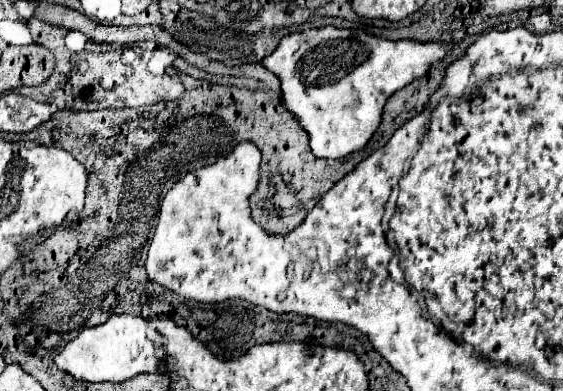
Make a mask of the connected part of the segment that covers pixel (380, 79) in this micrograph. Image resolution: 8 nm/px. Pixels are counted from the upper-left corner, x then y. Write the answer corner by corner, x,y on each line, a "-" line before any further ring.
325,26
283,36
273,54
265,56
261,64
281,80
281,100
285,108
297,118
299,126
309,134
309,146
313,154
319,158
345,158
347,154
361,150
377,132
387,100
397,90
423,76
429,66
441,60
445,54
447,44
421,44
413,40
393,42
371,36
363,30
343,30
335,26

